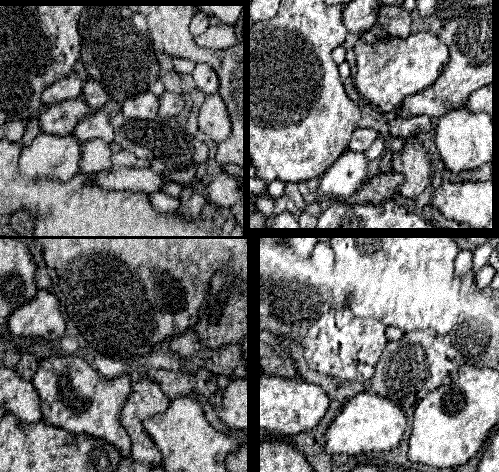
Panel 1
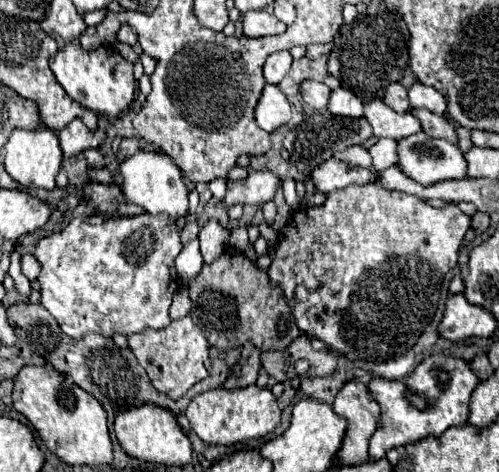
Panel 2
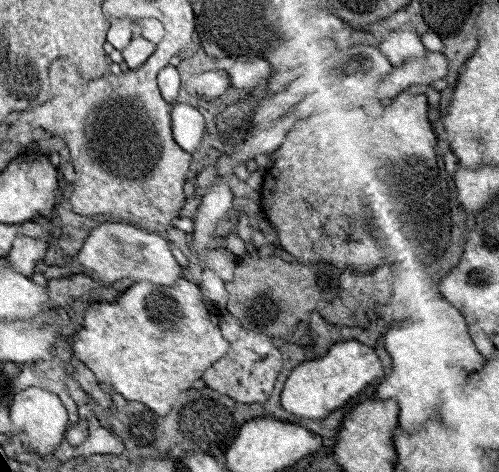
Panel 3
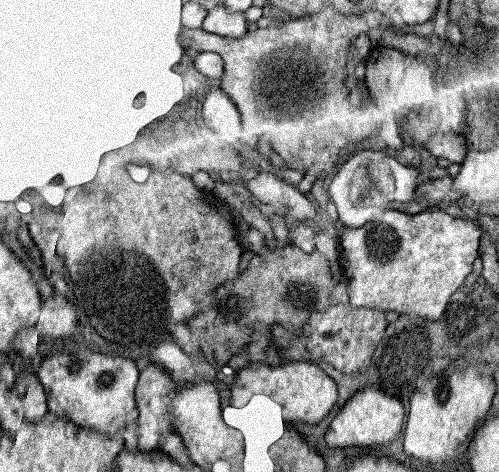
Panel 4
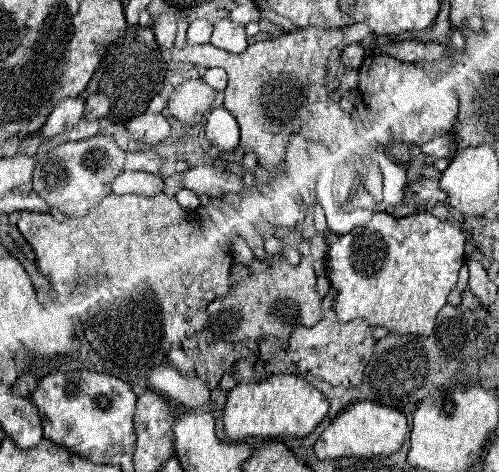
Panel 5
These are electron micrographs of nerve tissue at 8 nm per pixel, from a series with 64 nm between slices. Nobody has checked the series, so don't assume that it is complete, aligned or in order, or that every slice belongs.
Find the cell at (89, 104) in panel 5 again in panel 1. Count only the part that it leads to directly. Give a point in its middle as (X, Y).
(94, 95)

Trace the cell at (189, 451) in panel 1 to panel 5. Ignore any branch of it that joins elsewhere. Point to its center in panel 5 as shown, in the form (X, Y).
(218, 469)

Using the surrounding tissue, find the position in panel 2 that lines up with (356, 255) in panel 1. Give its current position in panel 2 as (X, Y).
(151, 257)

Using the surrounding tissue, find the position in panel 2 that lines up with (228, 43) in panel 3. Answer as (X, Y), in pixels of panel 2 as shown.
(349, 74)

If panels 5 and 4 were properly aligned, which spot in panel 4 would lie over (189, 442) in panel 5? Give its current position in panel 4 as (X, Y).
(192, 419)

